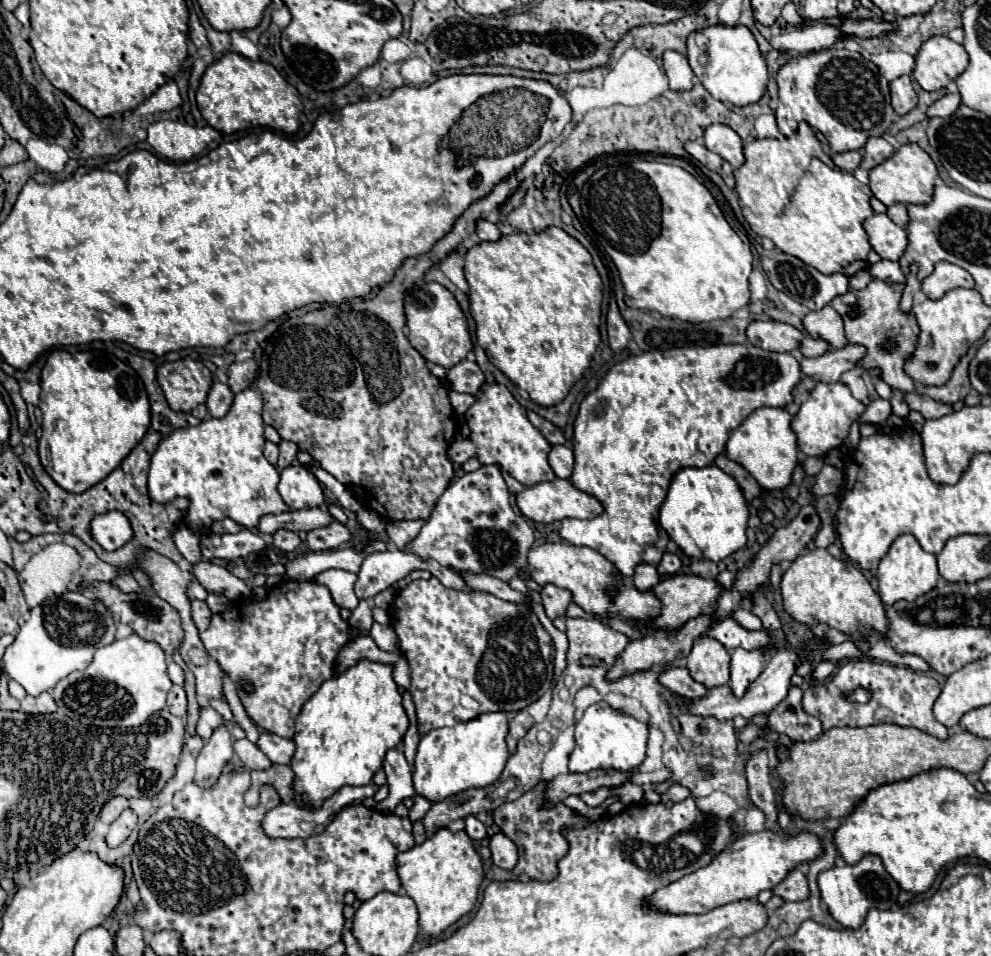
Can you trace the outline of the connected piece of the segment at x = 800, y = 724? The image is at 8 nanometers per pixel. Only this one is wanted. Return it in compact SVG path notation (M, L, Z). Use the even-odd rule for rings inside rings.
M792 686L788 690L788 696L770 712L766 728L778 734L786 734L794 742L816 740L824 732L822 722L818 718L804 714L800 706L800 698L802 698L802 690Z

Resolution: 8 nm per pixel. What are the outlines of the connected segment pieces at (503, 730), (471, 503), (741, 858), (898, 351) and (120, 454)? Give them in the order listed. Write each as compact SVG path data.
M484 712L468 722L452 728L436 728L420 738L412 782L416 794L436 802L468 788L484 788L494 784L510 756L506 746L508 712Z
M482 466L476 472L460 476L454 484L444 490L442 496L438 496L434 510L422 530L416 538L412 538L404 552L414 554L422 560L436 560L442 566L456 570L456 572L468 572L468 574L488 574L502 582L510 582L512 578L522 578L524 582L530 580L528 572L528 552L534 546L534 530L526 522L524 516L516 514L510 506L510 494L506 488L506 482L502 478L502 472L498 466Z
M762 830L756 834L738 836L726 850L716 854L712 862L692 874L682 876L676 882L670 882L650 894L646 904L654 912L662 914L704 914L718 906L756 898L762 890L772 890L778 882L786 878L786 874L802 864L814 860L822 852L822 844L814 834L798 834L782 840L780 834Z
M872 280L864 290L852 290L846 292L840 298L832 300L832 308L842 316L844 326L846 326L846 338L852 344L862 344L866 346L866 356L860 362L866 368L878 366L882 370L882 380L892 388L892 390L902 390L902 392L912 392L914 382L904 374L902 364L912 354L916 346L916 334L918 326L912 314L902 314L898 304L900 304L900 294L902 294L902 284L900 286L888 286L886 282Z
M54 350L44 368L42 368L42 376L40 376L40 386L42 386L42 392L40 392L40 410L42 410L42 438L38 441L38 455L44 470L52 476L52 480L62 486L66 492L74 492L74 494L80 494L88 488L92 488L94 484L98 484L100 480L104 480L128 454L130 450L142 440L142 436L146 434L148 426L150 426L150 404L148 404L148 396L146 396L146 390L144 390L144 384L140 380L140 376L128 366L124 364L122 360L118 360L114 354L106 354L106 352L78 352L78 354L70 354L66 350Z

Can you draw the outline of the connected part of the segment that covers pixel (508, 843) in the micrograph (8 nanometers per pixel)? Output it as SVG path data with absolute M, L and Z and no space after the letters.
M502 832L494 834L490 838L490 850L492 850L492 862L496 866L500 866L504 870L512 870L514 868L514 864L518 860L518 852L516 852L514 842L506 834L502 834Z

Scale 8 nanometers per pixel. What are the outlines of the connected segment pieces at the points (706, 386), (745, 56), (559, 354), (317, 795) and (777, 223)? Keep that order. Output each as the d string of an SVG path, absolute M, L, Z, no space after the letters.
M746 344L654 350L628 356L614 364L604 374L598 388L582 400L572 440L576 464L570 480L578 490L598 498L604 504L604 512L592 520L564 518L560 536L574 546L588 546L600 552L624 578L630 578L634 574L634 566L640 562L656 566L670 540L668 534L660 530L658 508L666 498L672 476L680 468L710 466L714 458L724 452L732 430L762 406L786 408L792 404L794 390L800 382L800 364L790 352L778 354Z
M714 24L704 30L696 30L688 36L688 62L692 72L704 84L704 88L720 102L728 102L734 106L754 104L762 98L768 84L766 62L758 50L754 34L738 24L738 26L724 26Z
M550 226L546 230L542 230L540 234L524 234L524 232L516 232L516 234L508 234L508 236L500 236L500 240L496 242L480 242L476 246L472 246L466 256L464 256L464 276L468 280L470 292L470 312L472 318L476 320L476 336L478 336L478 344L484 348L488 360L500 370L504 372L516 386L520 386L522 390L526 390L530 394L530 398L540 404L540 406L554 406L558 402L564 400L564 396L568 394L568 390L572 388L572 384L576 380L582 378L584 370L590 366L592 354L596 352L598 344L600 344L600 304L602 304L602 280L592 264L592 256L590 252L570 234L566 234L562 228Z
M360 660L340 676L322 682L322 686L304 702L302 712L296 718L296 734L294 734L296 754L292 758L290 768L296 774L294 792L302 794L298 796L298 802L320 806L342 786L356 786L358 782L370 784L374 772L384 762L384 754L402 742L406 730L408 730L408 716L402 706L402 696L398 692L398 686L394 682L394 666Z
M800 122L792 138L778 138L779 135L778 130L778 136L774 140L743 140L746 162L734 170L740 208L752 232L762 238L770 238L778 250L800 258L804 264L814 266L822 274L840 272L844 276L852 276L858 270L868 268L868 252L872 250L872 246L862 228L862 220L874 214L874 210L870 208L870 188L860 184L852 174L832 166L830 156L824 154L808 123Z

